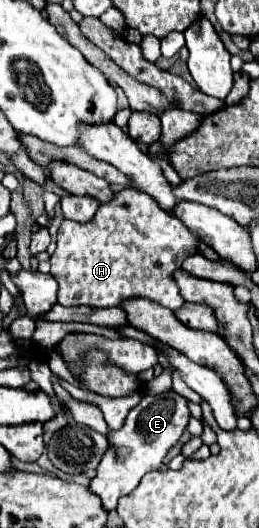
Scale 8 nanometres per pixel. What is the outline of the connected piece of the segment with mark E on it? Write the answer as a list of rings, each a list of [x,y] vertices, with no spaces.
[[[170,390],[160,396],[144,394],[140,404],[128,412],[124,426],[118,430],[108,430],[108,448],[96,468],[96,476],[90,480],[88,486],[92,494],[100,496],[106,510],[114,510],[118,500],[130,494],[140,484],[144,474],[160,470],[164,456],[180,440],[188,418],[190,410],[186,406],[186,398]]]

